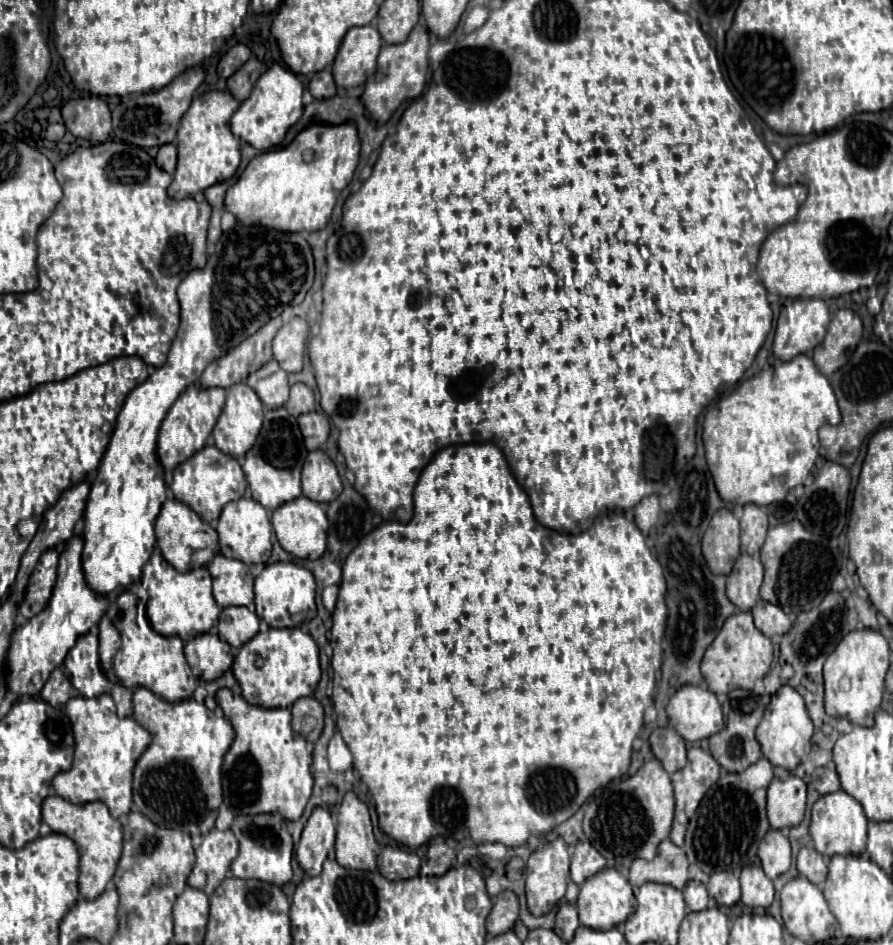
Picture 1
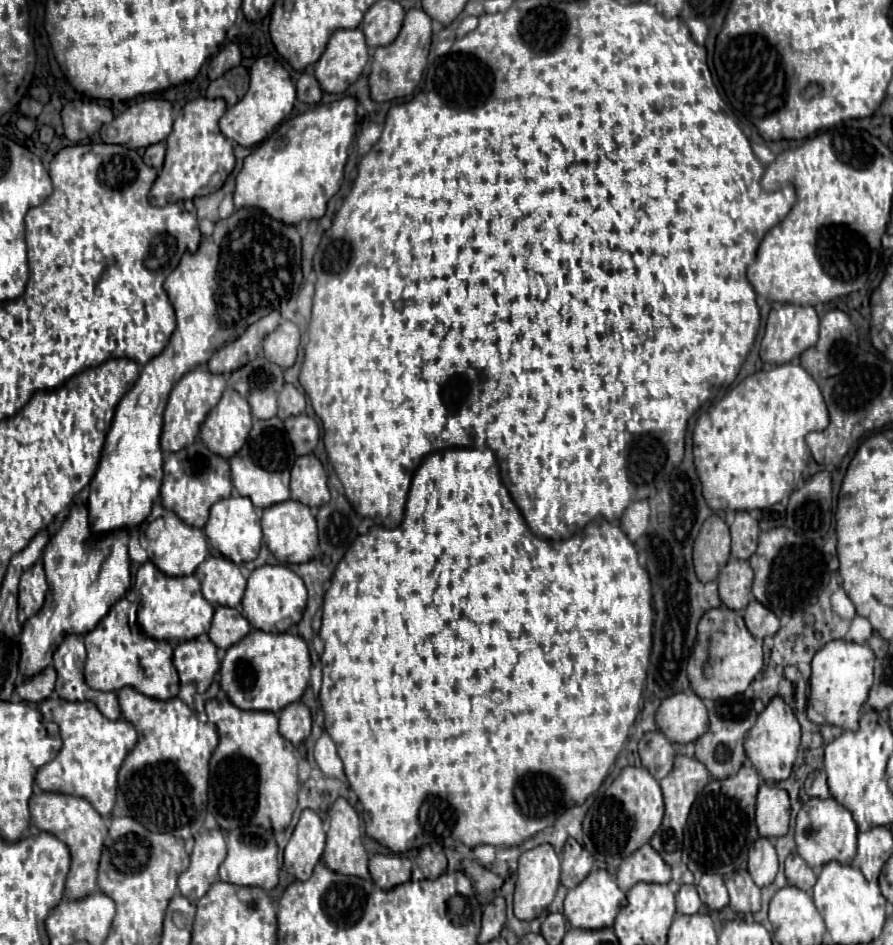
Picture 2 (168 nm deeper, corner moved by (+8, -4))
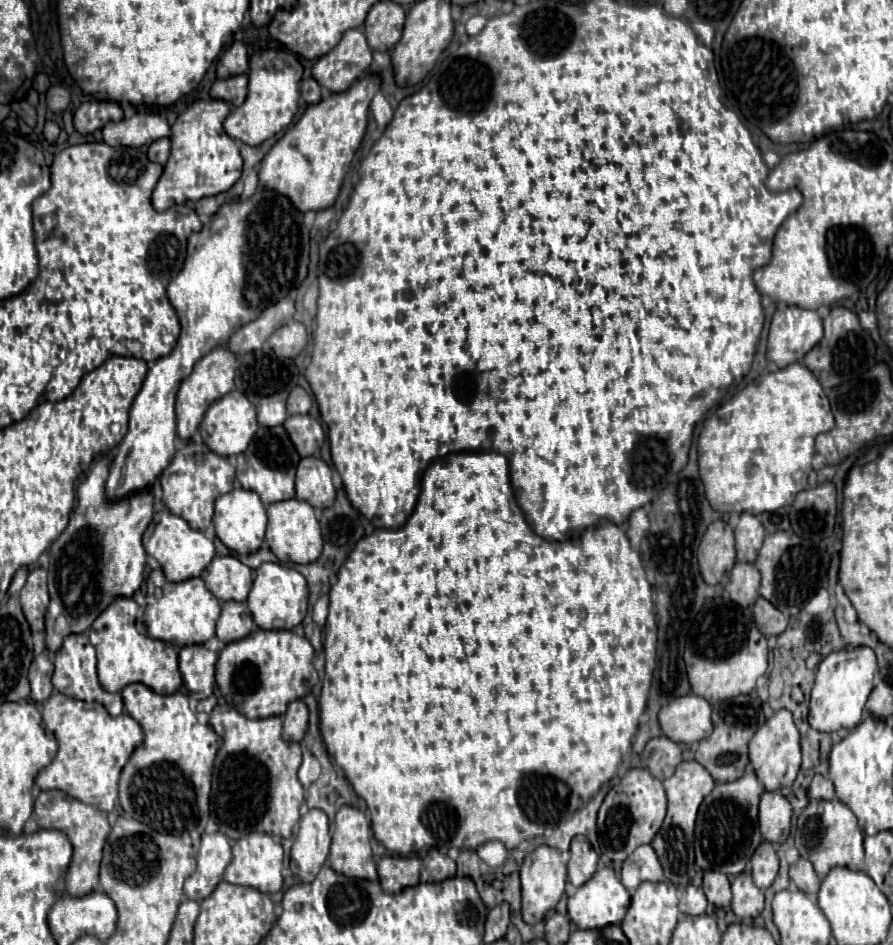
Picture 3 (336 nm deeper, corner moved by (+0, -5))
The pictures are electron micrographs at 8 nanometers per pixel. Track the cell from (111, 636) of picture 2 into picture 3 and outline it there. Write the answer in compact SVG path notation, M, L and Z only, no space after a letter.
M120 597L88 629L90 643L98 655L98 677L100 685L110 691L122 691L130 683L144 683L156 693L170 695L180 689L182 675L178 671L178 653L170 643L154 641L148 637L144 627L144 609L134 599Z

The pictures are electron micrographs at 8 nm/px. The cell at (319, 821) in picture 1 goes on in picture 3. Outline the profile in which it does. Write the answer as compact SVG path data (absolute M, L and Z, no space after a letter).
M308 809L300 819L300 829L294 837L290 861L296 867L296 877L302 883L312 883L324 865L330 851L330 827L322 809Z

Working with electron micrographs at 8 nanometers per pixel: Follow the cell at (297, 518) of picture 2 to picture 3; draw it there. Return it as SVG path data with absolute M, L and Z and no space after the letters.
M288 499L280 503L272 503L268 507L268 529L266 529L266 543L270 545L270 551L282 561L282 563L312 563L322 553L322 535L320 525L314 515L314 507L300 501L300 499Z

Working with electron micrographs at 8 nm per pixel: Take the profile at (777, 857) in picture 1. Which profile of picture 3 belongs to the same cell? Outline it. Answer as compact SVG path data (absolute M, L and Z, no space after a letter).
M762 841L752 855L752 877L758 889L768 889L778 873L778 855L772 843Z

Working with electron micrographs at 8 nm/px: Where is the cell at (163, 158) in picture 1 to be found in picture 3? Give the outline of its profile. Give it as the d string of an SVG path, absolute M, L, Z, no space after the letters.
M158 139L148 147L148 159L152 159L154 163L164 165L168 161L168 155L170 155L170 139Z

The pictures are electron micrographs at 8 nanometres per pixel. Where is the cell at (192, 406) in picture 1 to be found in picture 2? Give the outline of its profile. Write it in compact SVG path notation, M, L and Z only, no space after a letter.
M192 370L180 378L180 382L172 388L166 410L164 410L164 426L160 444L164 452L178 452L186 446L192 446L200 434L200 426L206 420L206 414L218 404L222 396L222 388L226 388L224 376L208 374L208 370Z

